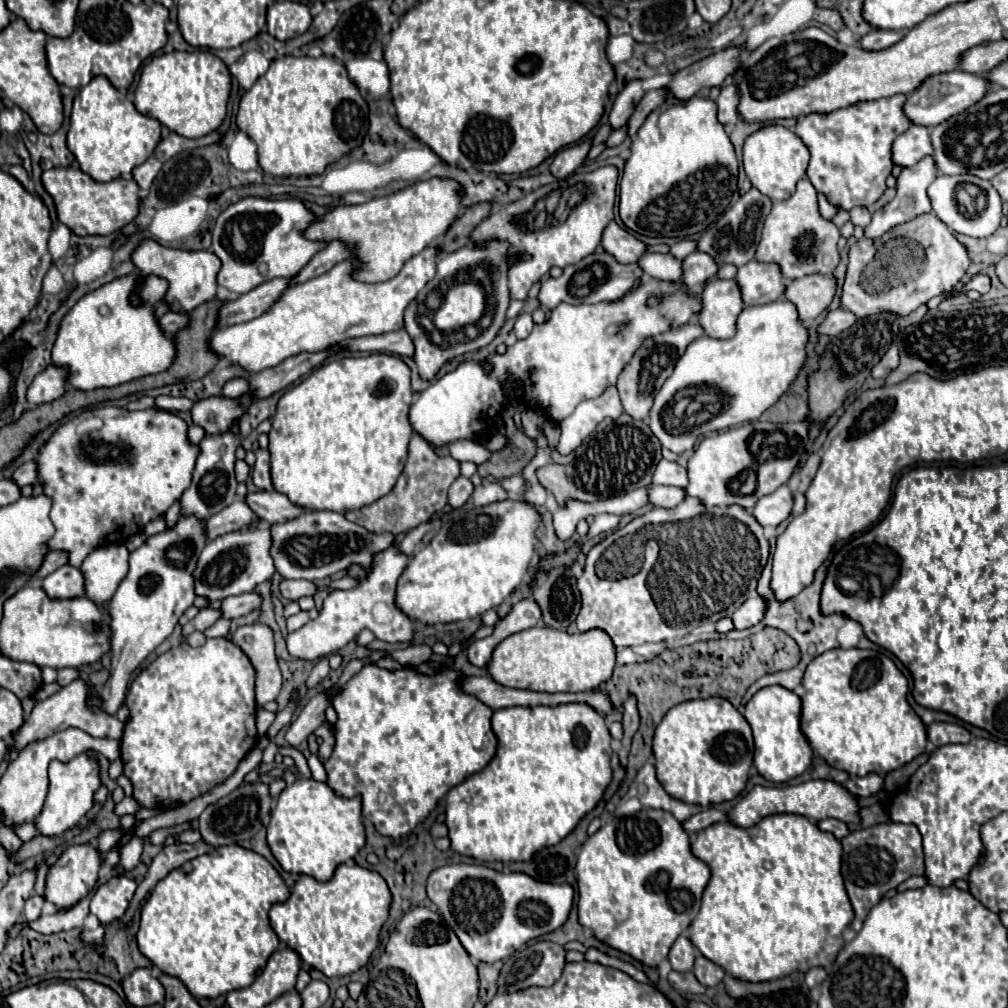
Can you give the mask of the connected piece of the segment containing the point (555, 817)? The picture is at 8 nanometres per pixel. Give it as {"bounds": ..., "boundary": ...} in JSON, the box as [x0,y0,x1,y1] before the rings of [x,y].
{"bounds":[446,704,612,862],"boundary":[[[588,704],[562,706],[516,706],[496,710],[492,728],[498,736],[498,750],[490,764],[468,776],[446,794],[446,826],[450,850],[480,862],[530,860],[534,852],[558,844],[576,824],[594,810],[612,780],[610,756],[612,736],[604,718]]]}

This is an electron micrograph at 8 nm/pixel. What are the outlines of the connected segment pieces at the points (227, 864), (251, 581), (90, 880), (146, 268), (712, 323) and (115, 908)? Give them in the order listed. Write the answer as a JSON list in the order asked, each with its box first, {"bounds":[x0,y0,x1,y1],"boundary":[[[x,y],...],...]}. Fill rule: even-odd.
[{"bounds":[136,844,288,998],"boundary":[[[238,844],[220,846],[214,852],[188,860],[154,886],[140,911],[136,936],[138,948],[164,974],[182,980],[194,998],[216,998],[228,994],[252,984],[264,970],[270,954],[278,948],[280,940],[270,928],[268,910],[272,904],[288,900],[288,896],[288,886],[264,856]]]},{"bounds":[192,524,276,600],"boundary":[[[266,524],[258,526],[256,530],[230,532],[208,542],[200,552],[196,572],[192,572],[196,596],[204,596],[208,600],[224,600],[226,596],[252,592],[258,584],[266,582],[276,572],[268,552],[270,544],[270,530]]]},{"bounds":[44,844,102,910],"boundary":[[[92,844],[70,846],[58,862],[50,866],[44,898],[60,910],[70,910],[94,888],[100,864],[102,856]]]},{"bounds":[130,238,220,312],"boundary":[[[144,238],[132,250],[130,260],[132,260],[132,264],[138,272],[138,282],[144,282],[148,276],[158,276],[158,278],[164,278],[168,282],[168,292],[164,296],[164,302],[174,312],[178,312],[178,310],[180,312],[190,312],[190,310],[198,308],[200,304],[212,300],[214,294],[216,294],[216,286],[218,286],[216,284],[216,274],[220,270],[220,260],[214,252],[176,250],[176,248],[160,246],[158,242],[154,242],[150,238]]]},{"bounds":[696,280,744,340],"boundary":[[[714,280],[706,284],[700,300],[702,308],[696,320],[706,336],[718,340],[732,338],[736,332],[736,318],[744,308],[736,280]]]},{"bounds":[90,876,136,924],"boundary":[[[114,876],[96,890],[90,902],[90,912],[102,924],[110,924],[124,914],[124,910],[128,908],[134,896],[134,890],[136,890],[136,882],[132,878]]]}]

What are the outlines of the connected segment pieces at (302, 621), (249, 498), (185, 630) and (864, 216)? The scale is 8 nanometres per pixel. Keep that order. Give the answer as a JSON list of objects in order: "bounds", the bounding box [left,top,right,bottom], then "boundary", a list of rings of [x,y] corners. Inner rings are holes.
[{"bounds":[287,608,319,632],"boundary":[[[313,608],[309,611],[300,611],[296,615],[290,616],[287,621],[287,629],[289,632],[296,631],[305,625],[310,619],[318,617],[319,612]]]},{"bounds":[244,490,302,524],"boundary":[[[258,490],[252,494],[246,494],[244,502],[252,508],[252,512],[256,512],[256,516],[268,524],[278,524],[278,522],[286,522],[296,518],[298,514],[302,514],[302,508],[294,506],[284,494],[272,490]]]},{"bounds":[182,608,220,638],"boundary":[[[210,608],[200,610],[196,618],[192,618],[190,622],[186,622],[186,624],[182,626],[182,636],[186,638],[186,636],[188,636],[188,634],[192,634],[194,630],[204,632],[204,630],[206,630],[206,628],[210,628],[218,618],[220,618],[220,610],[210,610]]]},{"bounds":[848,208,872,228],"boundary":[[[852,208],[848,214],[850,214],[850,222],[854,226],[862,226],[862,228],[868,226],[870,218],[872,218],[872,214],[870,214],[868,208]]]}]

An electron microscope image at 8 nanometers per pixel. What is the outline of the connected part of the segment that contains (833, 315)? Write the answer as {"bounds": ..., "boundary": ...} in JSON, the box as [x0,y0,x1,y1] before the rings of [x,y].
{"bounds":[818,308,856,336],"boundary":[[[838,308],[838,310],[828,312],[828,314],[824,316],[824,320],[818,324],[818,334],[836,336],[836,334],[840,334],[842,330],[850,328],[854,322],[856,322],[856,316],[854,316],[852,312],[846,312],[846,310]]]}

